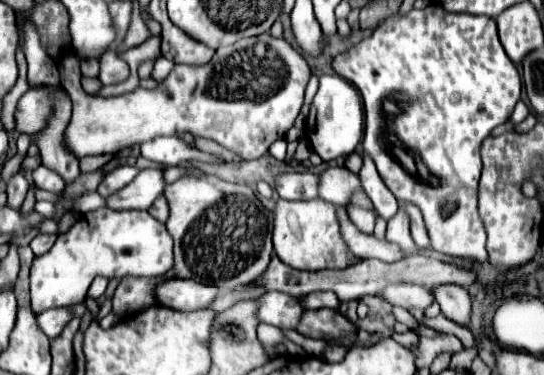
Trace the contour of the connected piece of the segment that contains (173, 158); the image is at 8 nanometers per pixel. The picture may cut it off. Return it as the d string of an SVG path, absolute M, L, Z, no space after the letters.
M169 135L169 137L155 137L141 145L141 155L149 161L155 161L159 165L179 165L183 161L207 161L211 163L213 157L209 153L201 153L195 147L187 145L181 137Z

